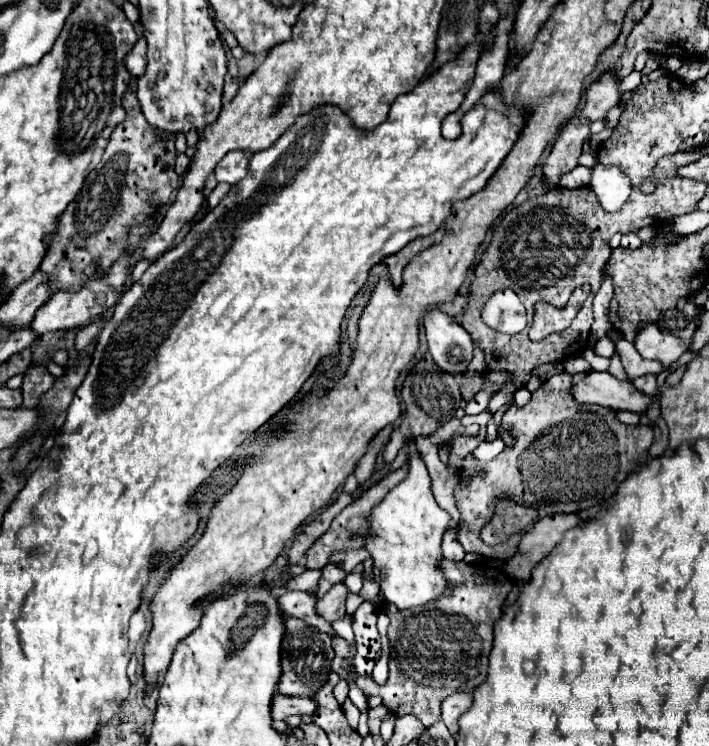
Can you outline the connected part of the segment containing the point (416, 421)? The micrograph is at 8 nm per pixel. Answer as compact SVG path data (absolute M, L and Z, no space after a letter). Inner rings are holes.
M420 360L408 372L400 396L404 400L406 418L404 418L404 422L398 428L394 428L394 432L390 436L390 442L384 448L384 460L386 460L386 464L392 464L394 462L398 450L406 444L406 440L410 436L414 436L414 438L418 438L418 436L432 436L448 418L454 416L456 408L462 402L462 396L460 396L460 388L458 388L456 378L454 376L448 376L440 368L436 368L434 362L430 362L430 360Z

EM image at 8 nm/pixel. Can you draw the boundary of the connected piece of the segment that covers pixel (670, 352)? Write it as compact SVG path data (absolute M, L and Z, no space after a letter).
M644 322L636 332L634 346L644 360L660 360L664 366L670 366L686 352L686 348L690 346L690 340L680 340L670 332L660 330L656 322L650 322L650 324Z

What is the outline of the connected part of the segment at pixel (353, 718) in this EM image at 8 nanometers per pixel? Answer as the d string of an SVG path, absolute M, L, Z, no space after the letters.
M346 700L346 704L342 706L342 710L344 710L344 714L346 714L346 720L348 720L348 724L356 730L358 728L358 718L360 718L360 710L352 704L352 700Z

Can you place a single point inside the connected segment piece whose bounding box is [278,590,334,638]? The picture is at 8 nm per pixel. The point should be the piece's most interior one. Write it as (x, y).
(302, 605)

